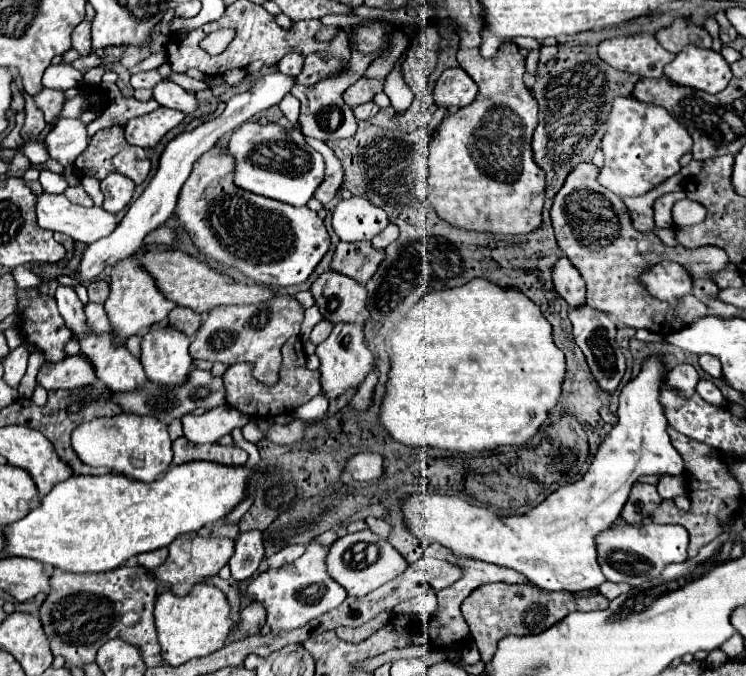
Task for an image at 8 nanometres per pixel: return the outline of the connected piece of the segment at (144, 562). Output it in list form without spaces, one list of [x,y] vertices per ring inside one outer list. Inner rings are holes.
[[[161,548],[161,550],[153,550],[153,554],[139,554],[137,560],[139,560],[141,566],[145,566],[145,568],[151,570],[151,568],[161,566],[167,560],[167,556],[169,556],[169,550]]]

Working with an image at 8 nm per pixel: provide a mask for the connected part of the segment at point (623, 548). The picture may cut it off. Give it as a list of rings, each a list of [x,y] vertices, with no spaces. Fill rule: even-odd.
[[[623,524],[597,534],[597,562],[609,582],[627,582],[637,588],[661,574],[673,562],[687,560],[689,534],[681,526],[661,524]]]

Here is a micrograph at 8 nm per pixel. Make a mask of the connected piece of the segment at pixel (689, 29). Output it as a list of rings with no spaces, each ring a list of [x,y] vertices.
[[[675,18],[673,26],[659,30],[655,38],[665,50],[673,54],[681,52],[687,44],[697,44],[699,48],[711,48],[709,32],[705,28],[689,24],[685,18]]]

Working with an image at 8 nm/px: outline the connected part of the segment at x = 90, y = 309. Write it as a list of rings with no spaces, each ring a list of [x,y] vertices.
[[[89,302],[85,306],[85,314],[87,314],[87,324],[89,328],[99,334],[99,332],[113,332],[113,326],[105,314],[105,308],[103,304],[95,304],[95,302]]]

